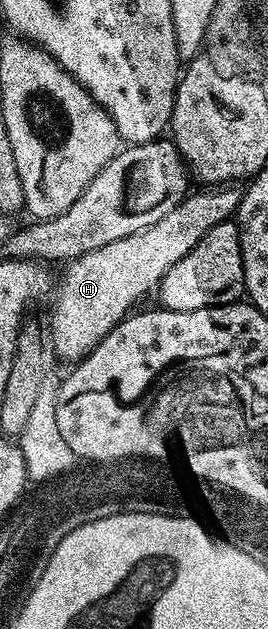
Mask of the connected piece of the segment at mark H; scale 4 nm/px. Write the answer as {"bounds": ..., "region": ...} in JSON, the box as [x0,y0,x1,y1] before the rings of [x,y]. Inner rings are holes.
{"bounds":[48,184,243,364],"region":[[[222,184],[217,188],[198,189],[202,190],[196,191],[195,189],[187,193],[186,199],[176,204],[172,212],[167,212],[163,218],[156,220],[156,224],[140,232],[132,232],[132,236],[124,236],[124,240],[112,240],[112,244],[104,244],[104,248],[84,252],[79,258],[69,259],[65,263],[66,271],[62,274],[62,283],[59,286],[57,283],[56,293],[53,295],[53,298],[55,297],[54,311],[50,314],[50,330],[48,326],[48,342],[53,353],[55,350],[60,357],[67,358],[70,364],[85,358],[106,339],[108,332],[112,332],[122,323],[122,319],[139,305],[137,302],[149,290],[151,293],[157,287],[162,277],[168,272],[168,268],[176,264],[176,260],[188,256],[188,252],[192,252],[192,248],[196,248],[198,241],[209,230],[216,228],[216,224],[229,222],[237,215],[238,205],[242,202],[243,191],[241,189],[230,184]]]}

